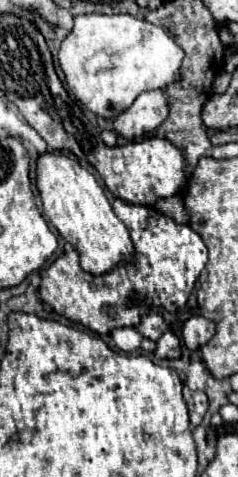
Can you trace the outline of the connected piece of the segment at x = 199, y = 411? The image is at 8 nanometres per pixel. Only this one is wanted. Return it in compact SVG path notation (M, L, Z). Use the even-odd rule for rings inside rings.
M185 387L185 401L187 401L187 405L189 405L191 425L197 427L197 425L203 421L203 415L207 413L207 407L209 407L207 395L205 395L205 391L189 391L189 389Z

